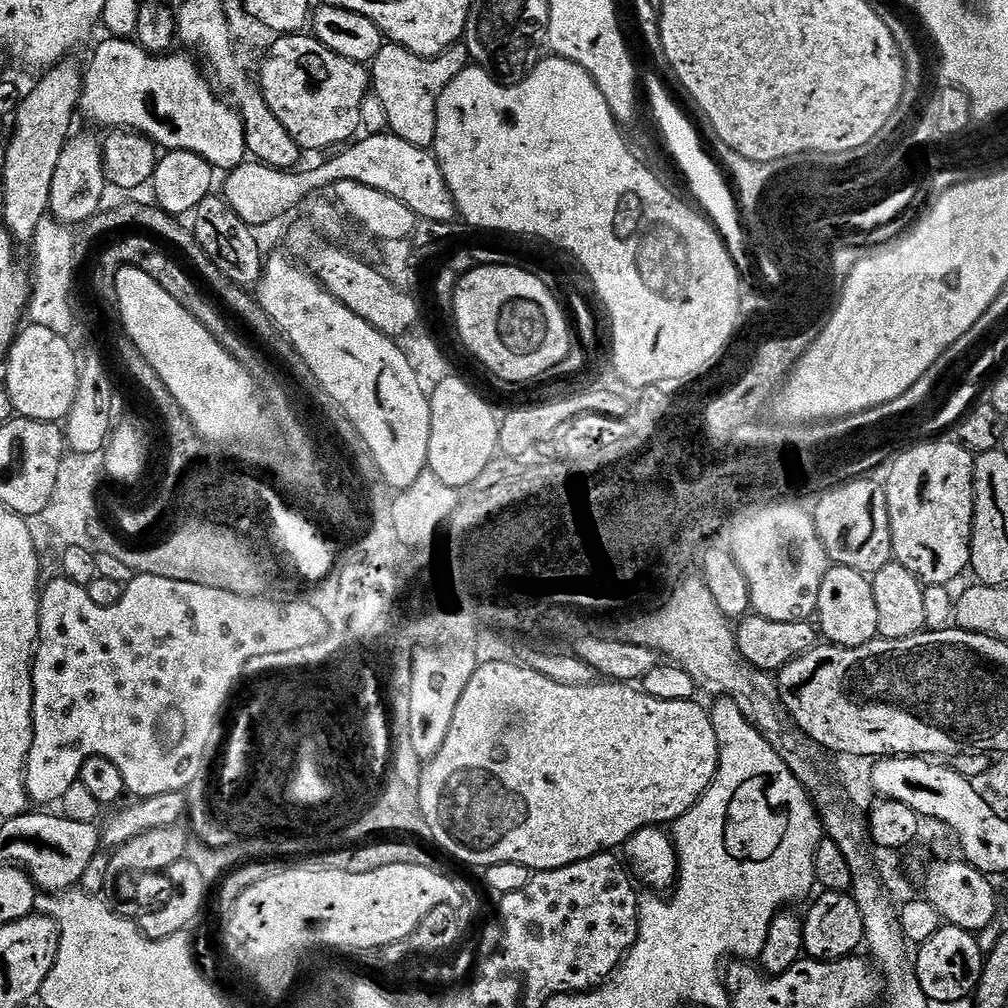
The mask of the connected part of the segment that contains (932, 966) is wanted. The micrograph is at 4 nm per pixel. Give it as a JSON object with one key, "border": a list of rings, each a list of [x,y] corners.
{"border":[[[944,924],[934,938],[919,945],[914,952],[916,958],[916,973],[918,982],[933,1004],[956,1004],[973,995],[976,983],[984,969],[985,949],[980,947],[980,941],[975,935],[962,930],[953,924]]]}

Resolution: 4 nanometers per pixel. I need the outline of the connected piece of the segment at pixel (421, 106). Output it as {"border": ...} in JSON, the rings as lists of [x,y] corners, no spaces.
{"border":[[[463,42],[450,45],[441,56],[419,56],[397,44],[385,43],[371,62],[370,88],[386,109],[388,132],[418,148],[431,149],[436,142],[436,111],[442,90],[446,90],[446,86],[450,86],[450,82],[454,82],[454,78],[458,78],[458,74],[462,74],[462,70],[469,67],[469,64],[468,46]]]}

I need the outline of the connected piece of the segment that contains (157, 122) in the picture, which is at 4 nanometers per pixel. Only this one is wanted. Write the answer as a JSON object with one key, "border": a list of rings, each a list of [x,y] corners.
{"border":[[[105,39],[84,68],[84,89],[79,107],[82,116],[101,124],[104,130],[125,129],[140,133],[164,150],[198,154],[216,170],[231,170],[245,162],[248,147],[240,114],[218,98],[195,59],[192,61],[188,56],[177,54],[153,54],[131,39]]]}

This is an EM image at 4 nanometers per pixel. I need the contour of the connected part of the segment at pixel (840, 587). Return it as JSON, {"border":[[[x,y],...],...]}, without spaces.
{"border":[[[839,566],[829,567],[828,572],[822,578],[822,590],[818,590],[818,606],[816,607],[815,619],[818,623],[818,632],[827,643],[835,644],[837,648],[853,648],[862,646],[866,642],[877,639],[878,610],[874,607],[874,590],[871,579],[865,573]]]}

